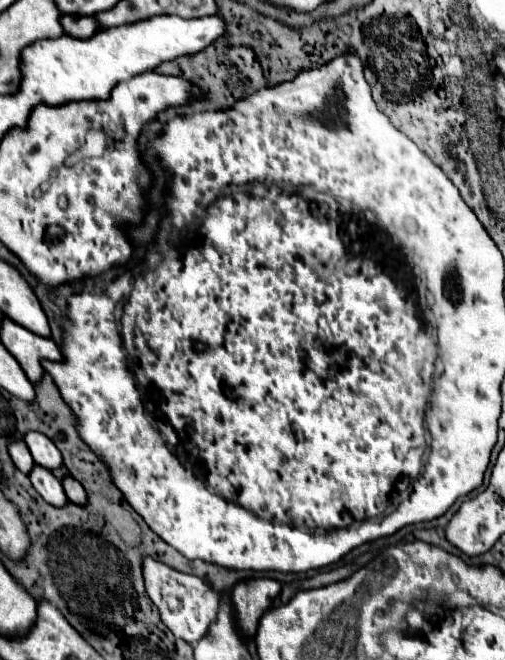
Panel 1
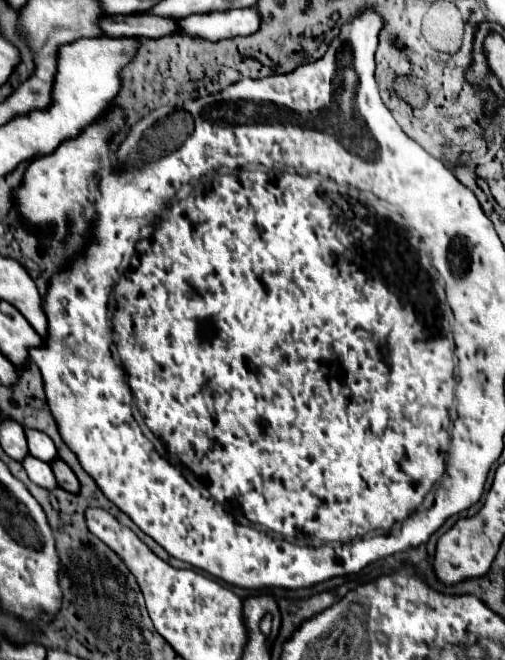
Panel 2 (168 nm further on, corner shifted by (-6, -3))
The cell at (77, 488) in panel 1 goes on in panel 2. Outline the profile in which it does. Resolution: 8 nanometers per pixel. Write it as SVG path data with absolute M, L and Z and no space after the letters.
M57 457L57 459L53 459L49 465L51 465L51 471L53 471L59 487L63 487L65 491L71 491L71 493L77 493L77 491L79 491L79 481L77 481L75 473L65 465L65 461L61 461L61 459Z

